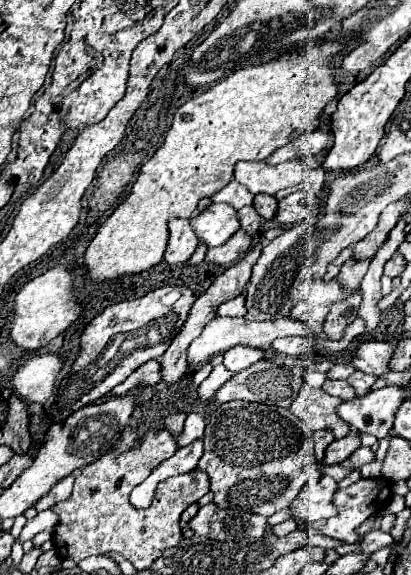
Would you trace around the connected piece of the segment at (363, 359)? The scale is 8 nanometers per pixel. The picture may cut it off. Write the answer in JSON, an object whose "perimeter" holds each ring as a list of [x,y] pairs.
{"perimeter":[[[360,341],[356,347],[352,365],[354,369],[376,377],[386,375],[390,371],[388,361],[392,359],[392,351],[394,351],[394,345],[384,341]]]}

